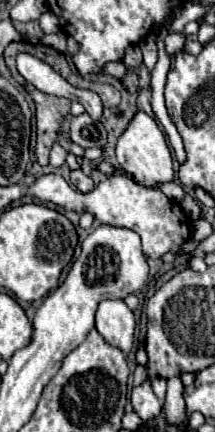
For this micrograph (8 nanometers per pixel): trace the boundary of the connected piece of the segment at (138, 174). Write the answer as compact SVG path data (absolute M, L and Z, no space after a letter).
M138 111L134 115L134 119L130 121L128 129L122 133L122 137L118 139L116 145L116 157L120 167L130 173L132 181L136 181L138 185L144 187L156 187L160 183L168 183L174 181L174 169L172 169L172 155L166 143L164 133L158 129L156 121L152 117L148 117L146 113Z

